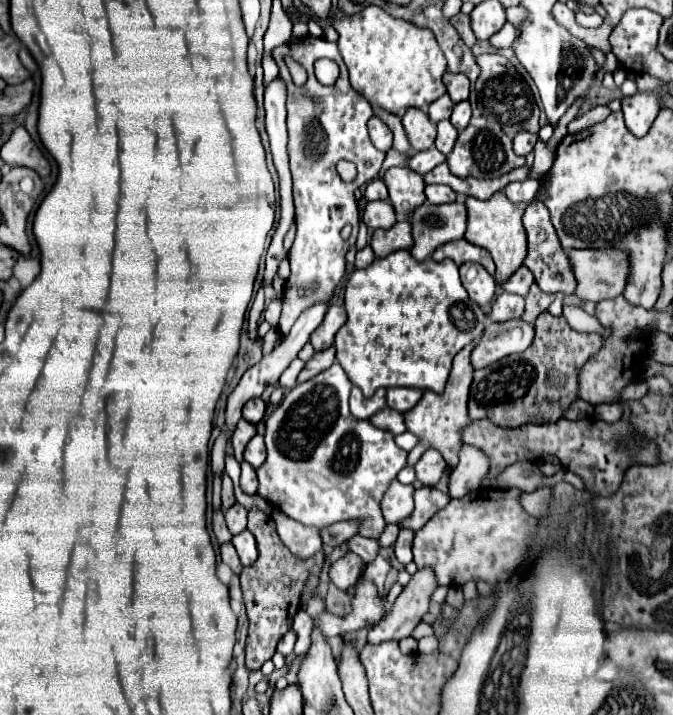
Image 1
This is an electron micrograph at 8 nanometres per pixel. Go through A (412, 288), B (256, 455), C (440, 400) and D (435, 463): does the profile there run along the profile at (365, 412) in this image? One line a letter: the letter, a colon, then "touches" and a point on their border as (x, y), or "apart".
A: touches (372, 394)
B: apart
C: apart
D: apart

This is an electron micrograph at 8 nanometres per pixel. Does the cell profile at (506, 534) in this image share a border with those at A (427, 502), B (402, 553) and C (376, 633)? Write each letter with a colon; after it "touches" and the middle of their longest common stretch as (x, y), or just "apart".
A: touches (433, 515)
B: touches (412, 546)
C: touches (433, 574)

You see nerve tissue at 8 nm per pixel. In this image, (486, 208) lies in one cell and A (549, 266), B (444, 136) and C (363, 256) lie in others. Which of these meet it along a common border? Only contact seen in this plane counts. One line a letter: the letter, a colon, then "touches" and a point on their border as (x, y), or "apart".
A: touches (524, 233)
B: apart
C: apart

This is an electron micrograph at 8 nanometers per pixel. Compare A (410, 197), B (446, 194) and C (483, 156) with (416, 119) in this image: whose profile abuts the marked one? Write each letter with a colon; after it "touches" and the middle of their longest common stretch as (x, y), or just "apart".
A: apart
B: apart
C: apart

